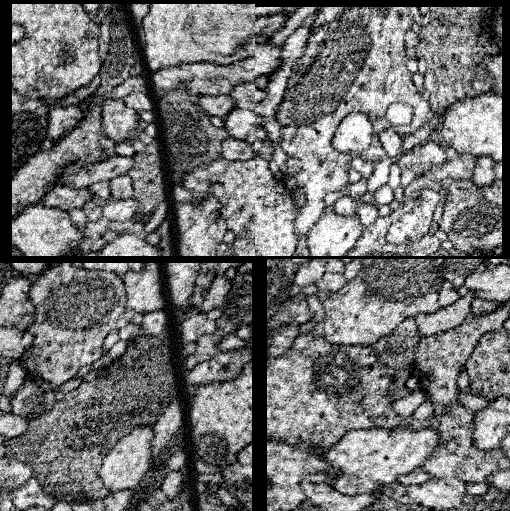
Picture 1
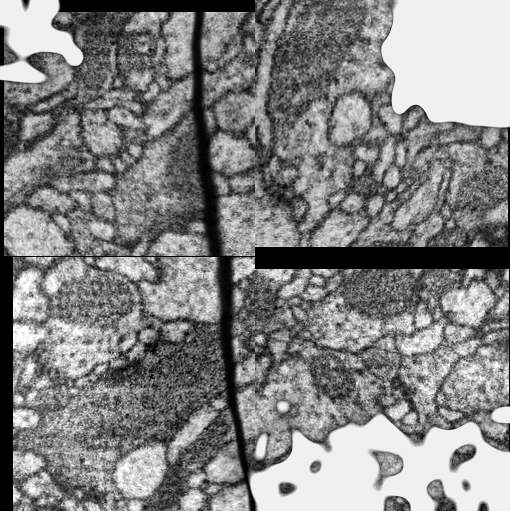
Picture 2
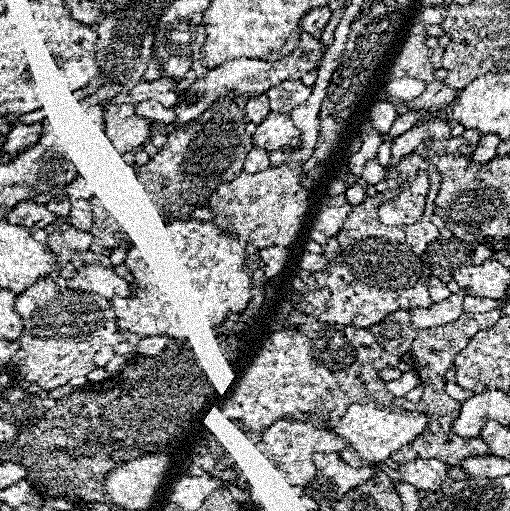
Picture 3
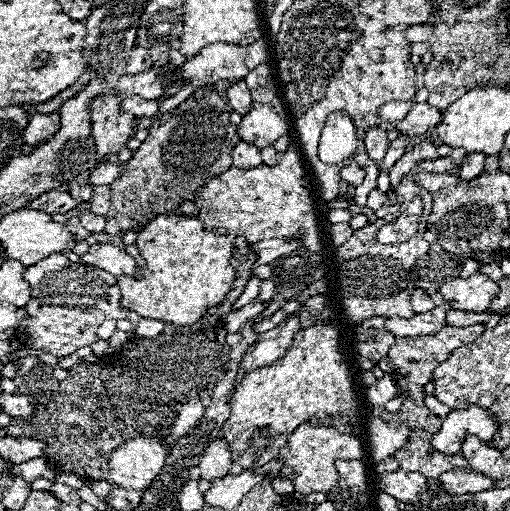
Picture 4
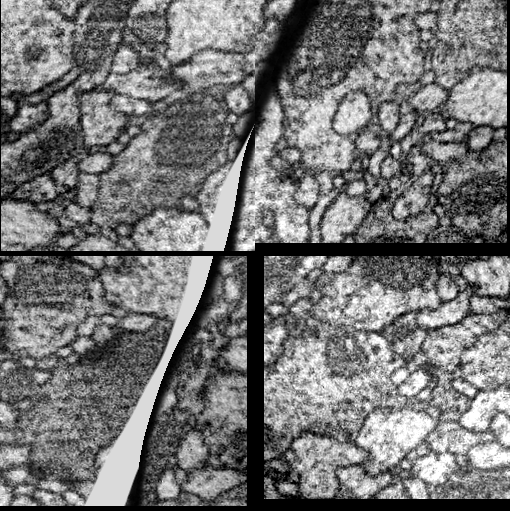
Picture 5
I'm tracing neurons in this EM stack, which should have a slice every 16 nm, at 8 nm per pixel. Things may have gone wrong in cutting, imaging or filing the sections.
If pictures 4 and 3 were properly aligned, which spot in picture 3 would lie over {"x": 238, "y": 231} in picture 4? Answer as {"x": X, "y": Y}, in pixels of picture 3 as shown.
{"x": 247, "y": 236}

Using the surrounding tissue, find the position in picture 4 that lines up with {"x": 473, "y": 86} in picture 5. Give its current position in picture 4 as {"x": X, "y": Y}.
{"x": 469, "y": 105}

